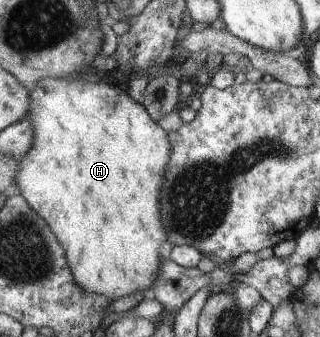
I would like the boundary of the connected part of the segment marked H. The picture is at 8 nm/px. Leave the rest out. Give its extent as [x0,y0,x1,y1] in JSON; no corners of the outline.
[17,78,172,301]

